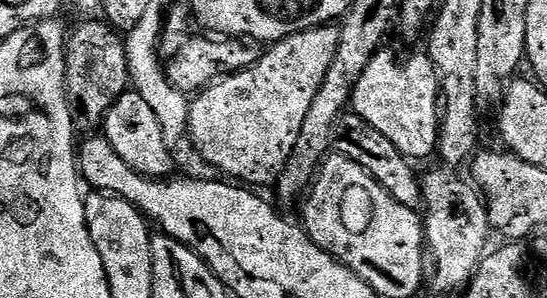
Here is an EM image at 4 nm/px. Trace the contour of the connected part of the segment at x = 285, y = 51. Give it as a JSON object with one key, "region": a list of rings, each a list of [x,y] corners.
{"region":[[[332,24],[329,26],[318,26],[313,30],[306,30],[300,34],[294,34],[288,38],[283,39],[281,42],[274,43],[270,47],[269,54],[264,53],[259,61],[251,67],[250,70],[242,70],[237,74],[228,76],[215,83],[214,86],[208,86],[206,90],[202,91],[190,103],[191,111],[189,112],[189,120],[187,121],[187,134],[189,135],[189,142],[195,145],[195,150],[212,166],[215,170],[220,170],[220,175],[226,176],[228,179],[234,180],[239,184],[246,184],[251,188],[260,188],[259,186],[274,187],[282,176],[283,170],[286,168],[287,161],[290,160],[291,153],[297,148],[298,137],[301,136],[301,130],[305,124],[305,116],[309,116],[309,110],[313,108],[313,102],[319,95],[319,90],[323,86],[327,73],[331,65],[335,62],[339,48],[339,32],[340,27]]]}

